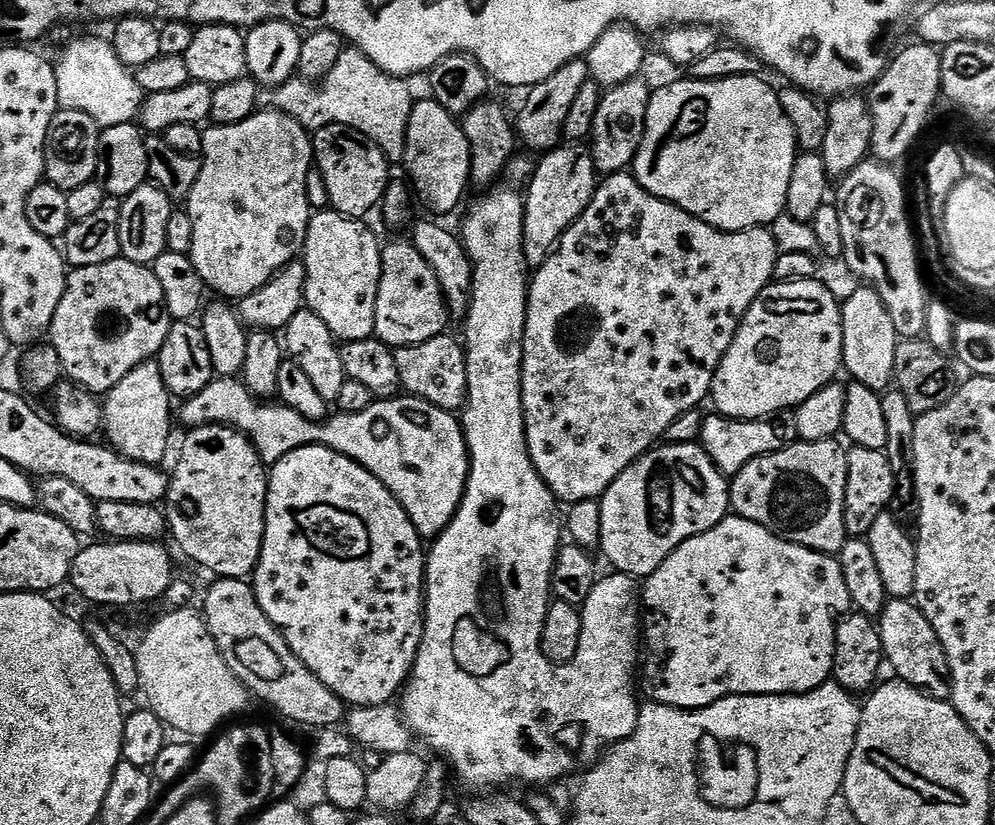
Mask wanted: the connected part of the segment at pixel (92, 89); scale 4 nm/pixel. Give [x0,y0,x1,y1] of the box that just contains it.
[54,36,146,129]

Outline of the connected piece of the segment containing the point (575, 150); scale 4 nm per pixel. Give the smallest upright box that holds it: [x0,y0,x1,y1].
[522,142,598,270]

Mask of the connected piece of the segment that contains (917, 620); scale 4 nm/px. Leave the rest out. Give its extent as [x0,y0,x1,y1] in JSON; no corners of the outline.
[878,599,952,700]

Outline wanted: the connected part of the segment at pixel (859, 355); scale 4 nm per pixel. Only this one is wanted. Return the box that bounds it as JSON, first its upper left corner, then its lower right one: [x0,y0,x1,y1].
[840,286,898,393]

